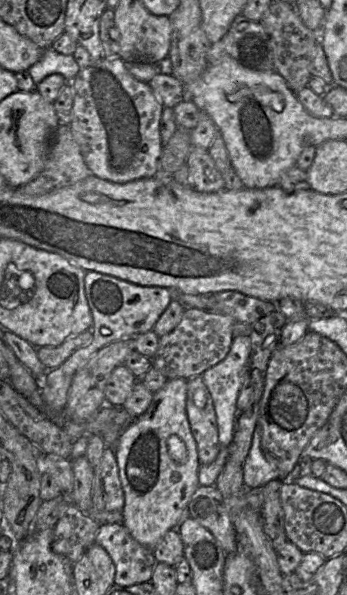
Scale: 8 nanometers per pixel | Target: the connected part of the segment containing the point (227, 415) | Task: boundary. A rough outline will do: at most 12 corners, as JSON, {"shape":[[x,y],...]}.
{"shape":[[250,337],[201,374],[216,413],[220,448],[200,464],[200,485],[214,485],[229,457]]}

